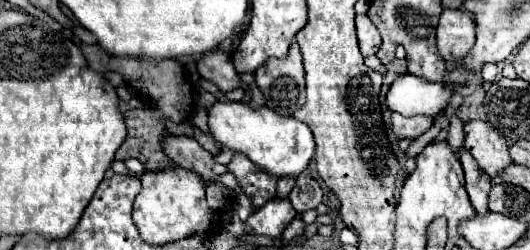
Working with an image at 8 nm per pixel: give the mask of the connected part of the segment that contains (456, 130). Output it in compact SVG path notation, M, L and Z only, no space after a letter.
M452 116L450 118L450 128L448 128L448 136L446 136L446 144L452 148L452 152L458 156L458 150L462 148L462 140L464 140L464 126L460 122L460 118Z

